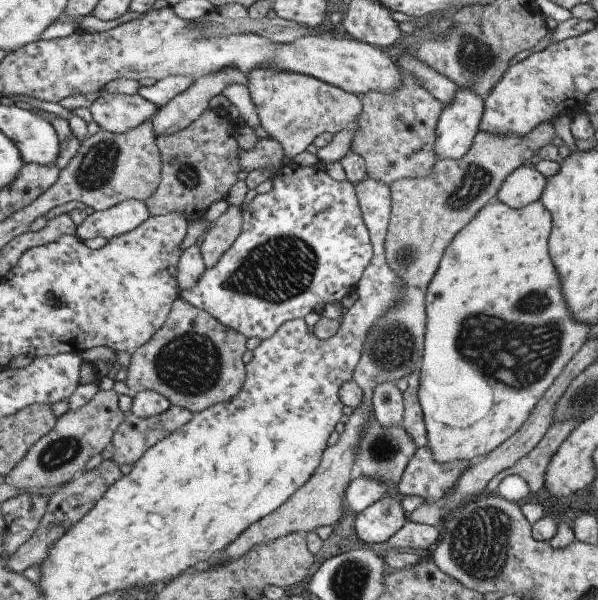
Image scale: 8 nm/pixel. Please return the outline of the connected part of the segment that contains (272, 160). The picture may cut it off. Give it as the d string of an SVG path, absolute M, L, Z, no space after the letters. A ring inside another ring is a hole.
M261 137L251 149L237 149L237 159L239 159L239 170L253 171L253 169L279 169L283 161L283 151L273 139Z

